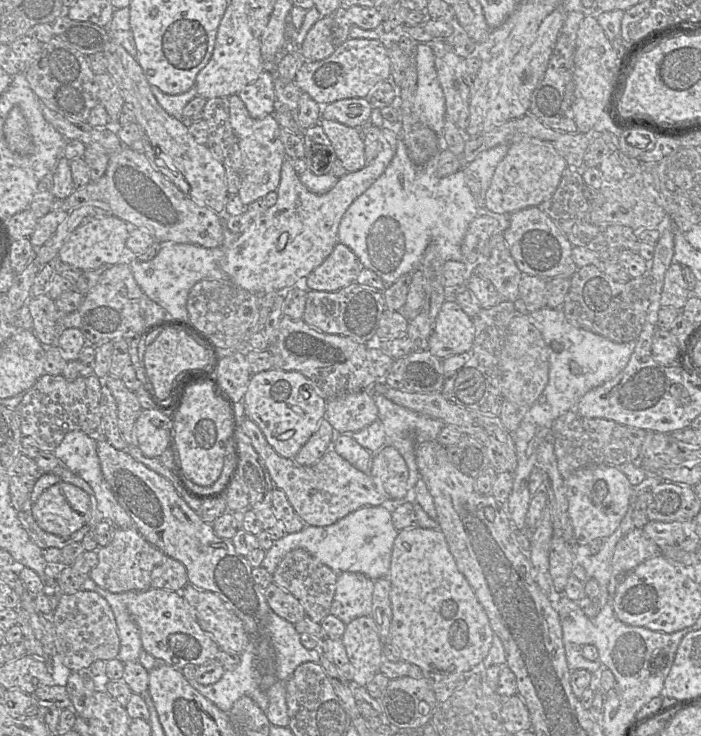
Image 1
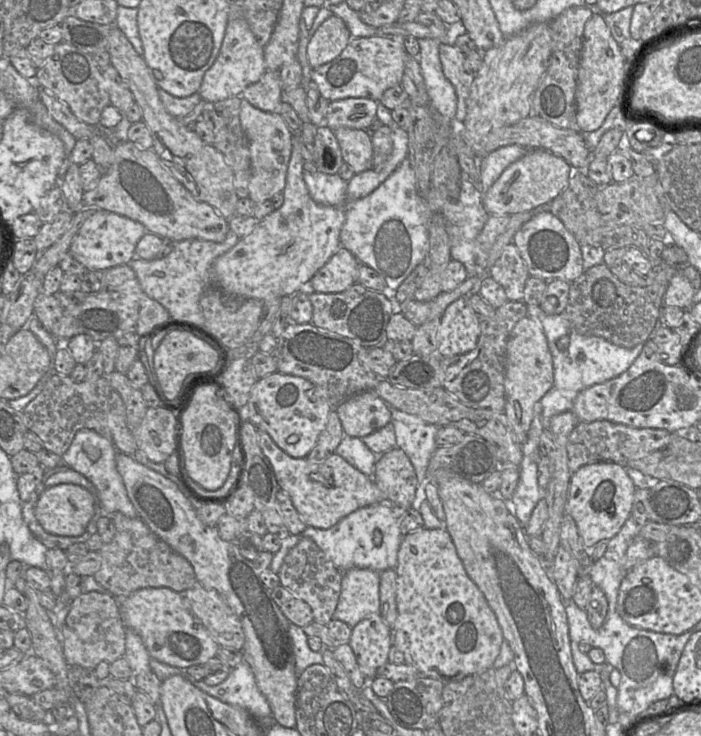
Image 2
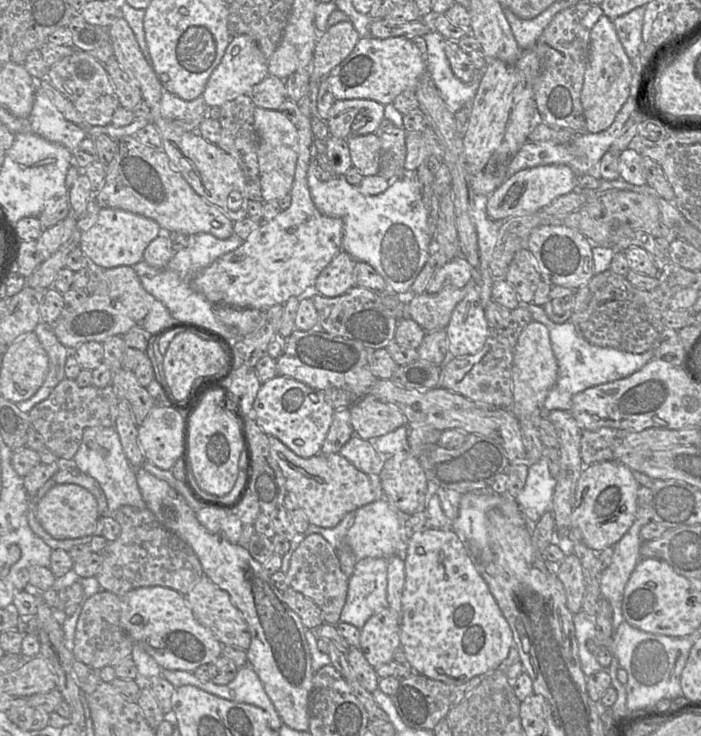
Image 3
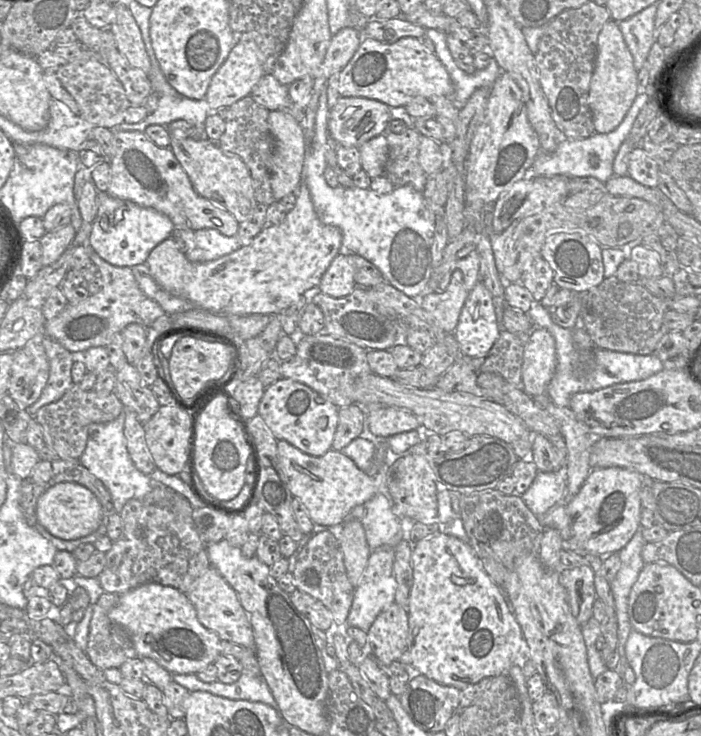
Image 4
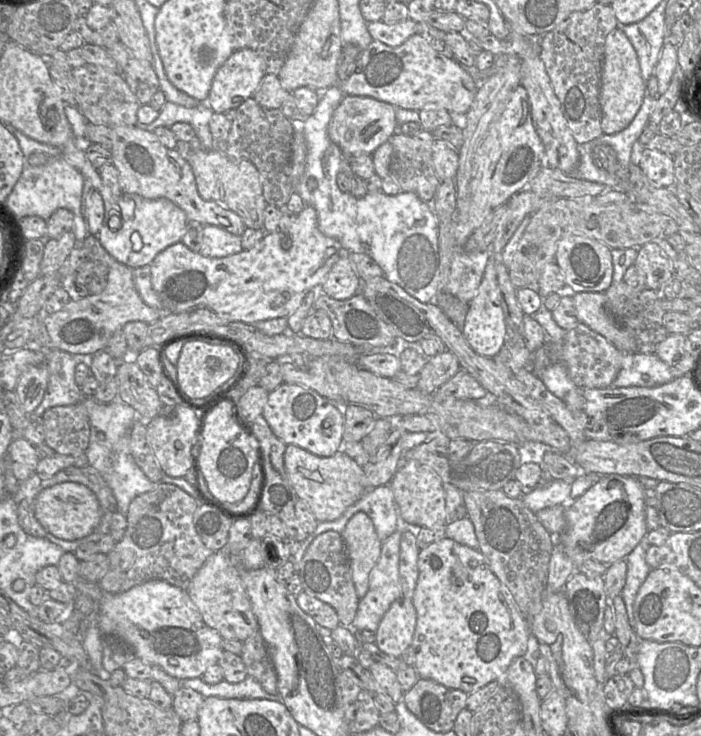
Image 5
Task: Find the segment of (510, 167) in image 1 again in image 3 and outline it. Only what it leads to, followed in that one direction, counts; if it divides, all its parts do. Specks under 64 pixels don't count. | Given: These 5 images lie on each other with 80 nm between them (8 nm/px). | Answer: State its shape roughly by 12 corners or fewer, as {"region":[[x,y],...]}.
{"region":[[568,165],[509,174],[487,197],[494,221],[540,210],[577,188]]}

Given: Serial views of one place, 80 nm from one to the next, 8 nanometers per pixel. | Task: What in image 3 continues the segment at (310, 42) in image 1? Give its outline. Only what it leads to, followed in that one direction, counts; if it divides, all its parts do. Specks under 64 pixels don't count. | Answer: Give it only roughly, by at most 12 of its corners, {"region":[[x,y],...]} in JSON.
{"region":[[350,21],[319,34],[311,81],[318,89],[360,35]]}

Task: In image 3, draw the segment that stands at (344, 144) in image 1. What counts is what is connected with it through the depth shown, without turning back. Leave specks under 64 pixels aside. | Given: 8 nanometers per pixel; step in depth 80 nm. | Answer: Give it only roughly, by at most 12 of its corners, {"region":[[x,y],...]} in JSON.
{"region":[[380,137],[347,139],[352,166],[364,177],[379,174]]}

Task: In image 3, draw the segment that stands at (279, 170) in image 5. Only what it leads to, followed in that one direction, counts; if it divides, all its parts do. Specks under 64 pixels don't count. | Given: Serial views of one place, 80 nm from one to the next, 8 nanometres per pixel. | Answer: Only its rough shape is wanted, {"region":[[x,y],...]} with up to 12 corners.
{"region":[[241,95],[207,115],[217,146],[238,162],[247,197],[263,201],[255,108]]}

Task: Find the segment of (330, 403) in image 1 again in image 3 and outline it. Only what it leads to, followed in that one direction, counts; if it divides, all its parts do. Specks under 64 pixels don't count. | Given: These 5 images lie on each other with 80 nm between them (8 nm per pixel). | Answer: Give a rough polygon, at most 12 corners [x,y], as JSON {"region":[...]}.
{"region":[[364,396],[349,407],[363,440],[406,426],[393,404]]}

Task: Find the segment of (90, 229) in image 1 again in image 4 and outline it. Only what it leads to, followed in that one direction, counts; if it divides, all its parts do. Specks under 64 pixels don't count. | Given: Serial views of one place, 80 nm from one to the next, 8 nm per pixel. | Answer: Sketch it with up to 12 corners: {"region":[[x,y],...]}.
{"region":[[98,191],[88,244],[144,264],[175,229],[165,214]]}

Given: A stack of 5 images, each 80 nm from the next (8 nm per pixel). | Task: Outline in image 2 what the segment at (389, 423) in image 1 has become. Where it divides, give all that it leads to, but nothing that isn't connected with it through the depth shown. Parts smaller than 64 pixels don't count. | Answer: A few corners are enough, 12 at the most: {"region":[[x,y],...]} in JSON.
{"region":[[391,408],[396,447],[418,484],[426,477],[440,427]]}

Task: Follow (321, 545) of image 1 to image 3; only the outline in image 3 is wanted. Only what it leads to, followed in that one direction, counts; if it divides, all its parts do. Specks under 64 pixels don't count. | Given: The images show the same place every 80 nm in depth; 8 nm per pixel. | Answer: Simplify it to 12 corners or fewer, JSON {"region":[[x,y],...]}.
{"region":[[386,499],[342,518],[333,528],[310,524],[290,541],[280,571],[307,535],[318,533],[357,560],[404,559],[404,527]]}

